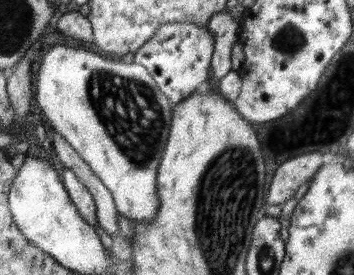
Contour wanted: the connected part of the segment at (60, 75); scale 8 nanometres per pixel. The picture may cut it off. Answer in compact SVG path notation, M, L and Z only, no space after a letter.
M59 43L51 46L50 49L46 49L46 54L40 58L40 64L36 68L36 76L34 75L34 102L38 104L40 112L46 117L46 126L49 126L52 131L55 131L63 140L66 140L66 143L82 157L82 160L86 162L86 165L93 171L93 174L111 192L118 213L124 215L132 222L154 220L156 213L158 213L158 205L160 205L158 186L156 186L156 174L158 164L160 159L162 159L167 144L171 128L171 111L174 106L169 102L166 95L162 94L153 76L146 70L146 67L136 63L136 61L124 63L119 58L110 60L102 57L100 53L94 53L85 49L85 47L72 48Z

